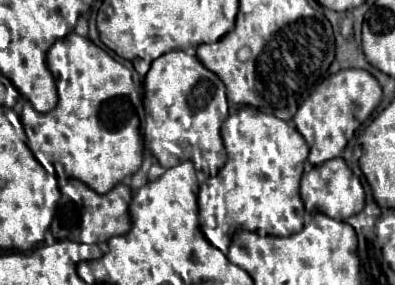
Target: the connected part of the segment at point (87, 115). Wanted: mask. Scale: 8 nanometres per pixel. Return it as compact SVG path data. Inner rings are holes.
M75 32L67 34L47 52L47 66L57 82L59 101L55 110L49 114L39 114L33 110L29 102L25 102L21 112L21 122L25 128L27 145L43 168L49 174L55 174L59 189L66 186L69 179L77 178L76 180L85 182L91 190L105 194L113 186L117 186L123 178L135 174L141 168L144 146L137 116L141 122L145 121L146 116L141 83L133 80L131 70L122 62L111 58L105 50L95 46L89 38L83 38Z

